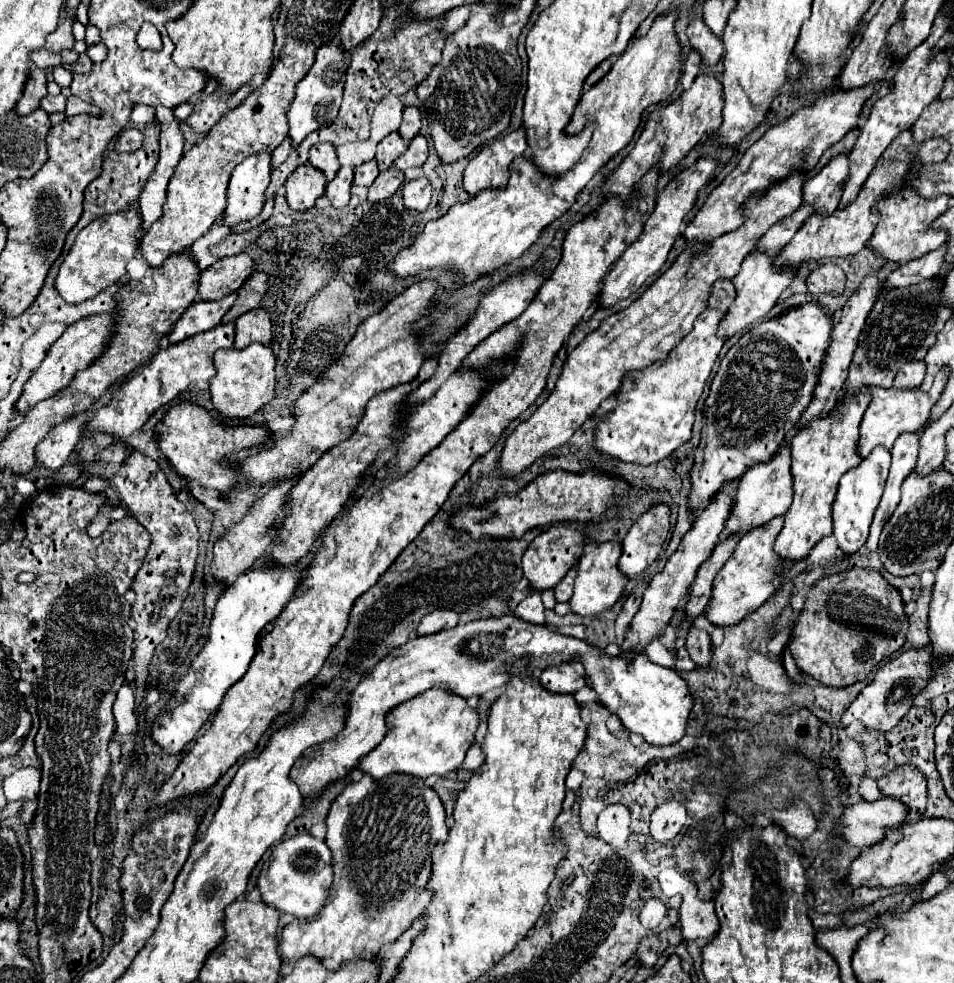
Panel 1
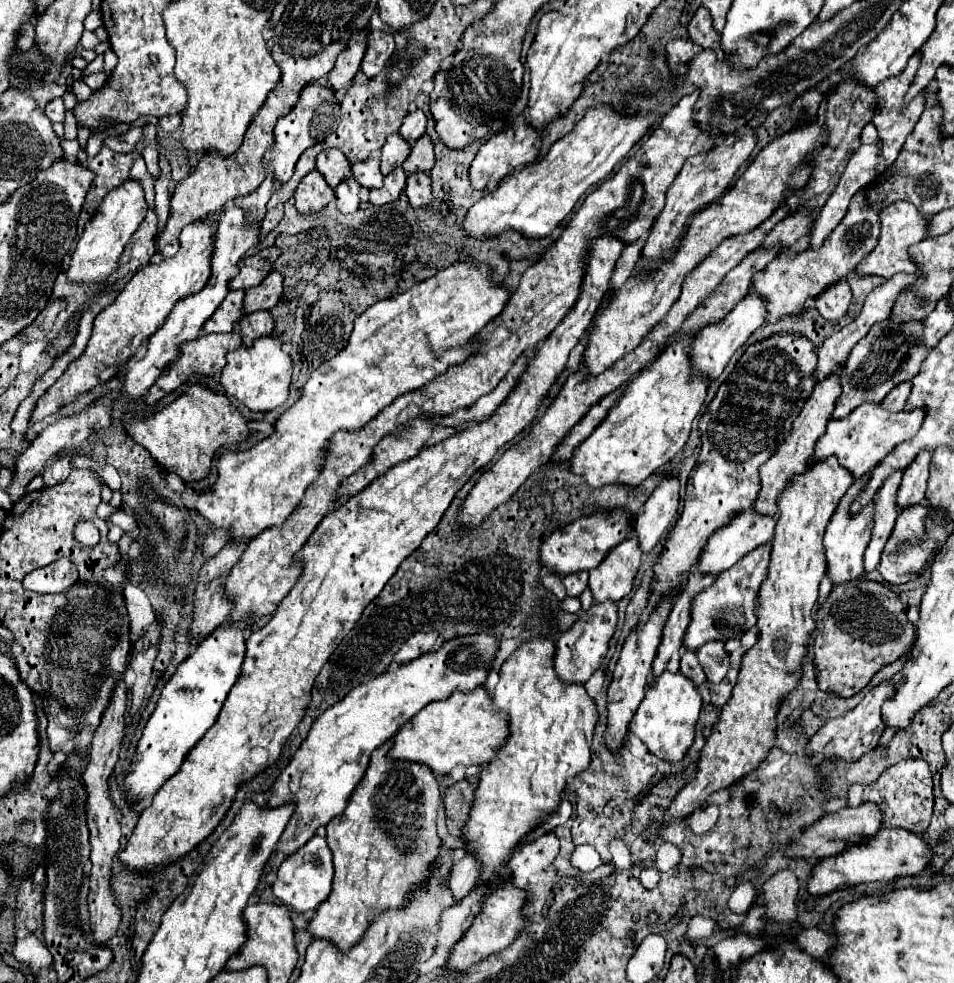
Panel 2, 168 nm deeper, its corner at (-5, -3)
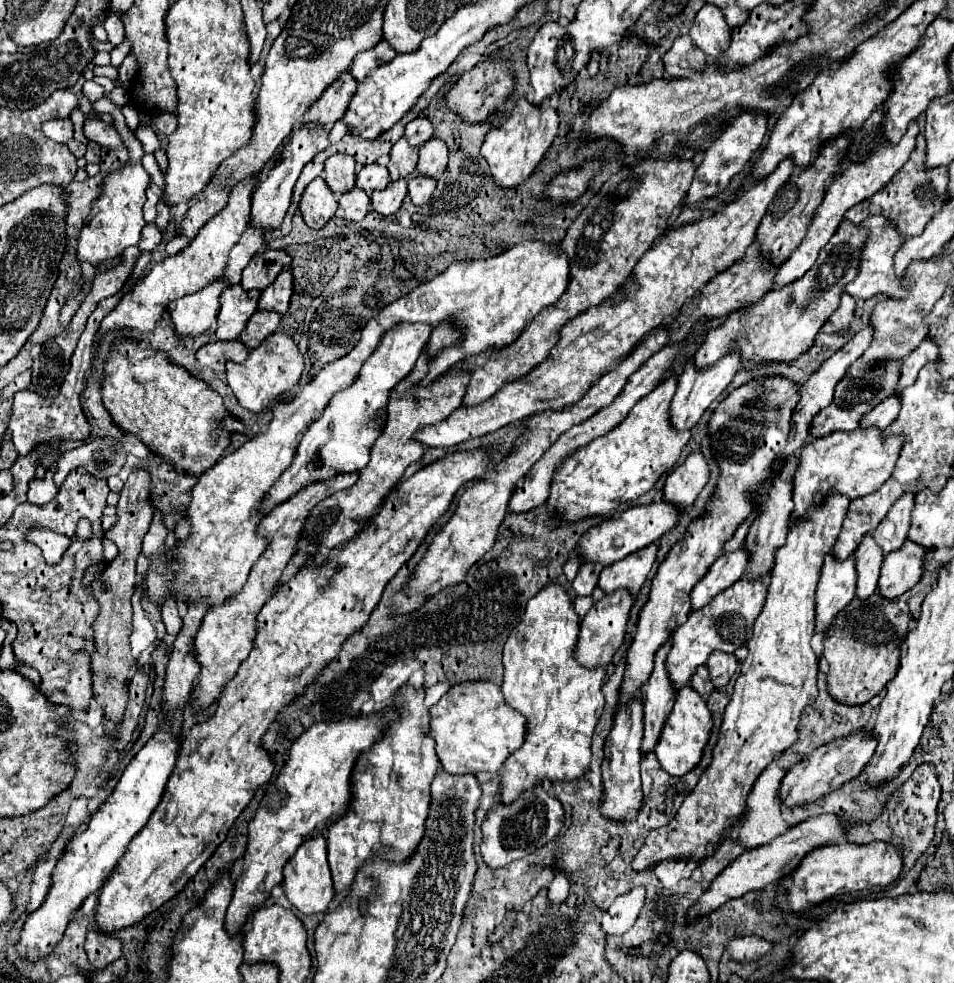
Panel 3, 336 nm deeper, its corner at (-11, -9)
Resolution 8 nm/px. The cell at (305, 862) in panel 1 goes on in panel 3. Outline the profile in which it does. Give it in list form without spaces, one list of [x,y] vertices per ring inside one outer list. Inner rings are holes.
[[[323,835],[307,839],[297,851],[291,861],[287,861],[283,869],[283,887],[289,903],[297,907],[305,915],[315,915],[315,913],[325,913],[331,907],[331,901],[335,897],[335,887],[327,863],[327,841]]]

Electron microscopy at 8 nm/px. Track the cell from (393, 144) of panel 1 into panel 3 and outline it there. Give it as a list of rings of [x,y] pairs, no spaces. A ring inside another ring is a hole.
[[[401,137],[391,149],[391,161],[387,165],[391,179],[409,179],[417,167],[417,147],[411,147],[405,137]]]

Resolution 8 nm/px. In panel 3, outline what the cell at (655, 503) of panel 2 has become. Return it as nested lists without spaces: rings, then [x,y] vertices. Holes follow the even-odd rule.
[[[691,451],[687,459],[675,467],[663,487],[663,501],[675,505],[681,513],[695,503],[697,495],[709,481],[709,465],[701,451]]]

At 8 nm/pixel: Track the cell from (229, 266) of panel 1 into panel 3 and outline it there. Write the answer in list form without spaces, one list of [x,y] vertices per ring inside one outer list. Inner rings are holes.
[[[261,249],[259,253],[253,255],[249,265],[245,267],[241,285],[243,289],[265,289],[289,265],[291,265],[291,257],[287,251]]]

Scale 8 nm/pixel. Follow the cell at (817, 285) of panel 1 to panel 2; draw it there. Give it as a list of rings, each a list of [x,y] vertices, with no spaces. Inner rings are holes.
[[[837,283],[837,287],[829,287],[829,291],[817,295],[817,309],[829,321],[841,319],[847,313],[849,303],[851,303],[851,287],[847,283]]]

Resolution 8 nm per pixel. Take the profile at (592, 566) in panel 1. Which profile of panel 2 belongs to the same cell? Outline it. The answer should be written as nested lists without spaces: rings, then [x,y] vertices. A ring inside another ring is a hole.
[[[625,539],[607,557],[589,571],[589,589],[593,593],[595,603],[613,601],[617,603],[633,589],[633,579],[637,575],[641,563],[641,551],[637,547],[637,539]]]

